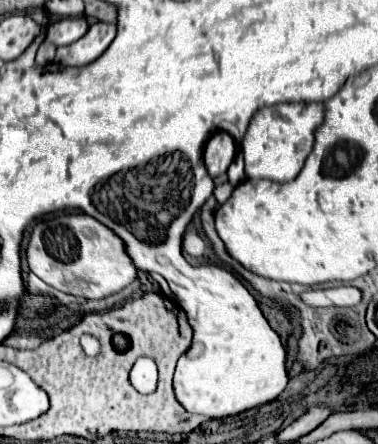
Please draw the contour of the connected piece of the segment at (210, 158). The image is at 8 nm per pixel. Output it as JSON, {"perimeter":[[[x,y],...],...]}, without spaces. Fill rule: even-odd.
{"perimeter":[[[218,131],[216,135],[212,135],[204,149],[204,163],[210,177],[218,177],[226,173],[234,155],[236,155],[236,143],[230,133]]]}

